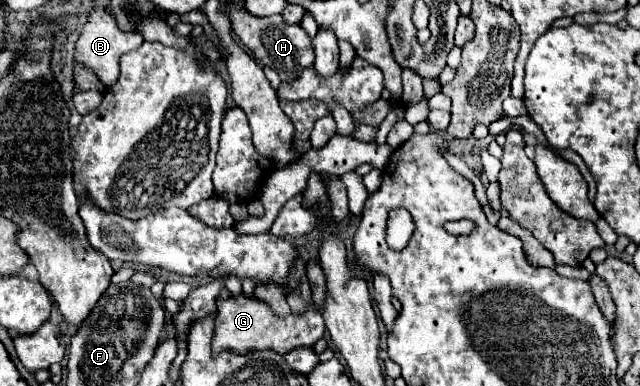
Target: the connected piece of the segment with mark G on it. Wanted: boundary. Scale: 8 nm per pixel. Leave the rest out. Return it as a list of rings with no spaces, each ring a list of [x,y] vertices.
[[[245,296],[217,300],[217,318],[215,318],[215,336],[213,336],[213,356],[231,350],[235,354],[247,354],[255,350],[273,350],[277,354],[285,354],[299,346],[313,346],[319,338],[323,338],[325,326],[321,314],[309,308],[303,316],[287,316],[277,318],[265,302],[257,298],[249,300]]]

